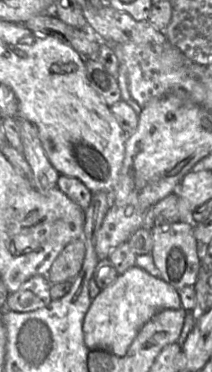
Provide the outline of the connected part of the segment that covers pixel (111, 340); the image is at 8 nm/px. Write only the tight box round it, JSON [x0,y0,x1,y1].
[83,265,182,356]

